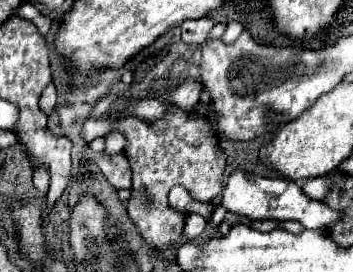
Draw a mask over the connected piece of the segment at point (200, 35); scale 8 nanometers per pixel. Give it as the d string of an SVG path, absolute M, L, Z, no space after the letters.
M201 17L201 19L187 19L181 25L181 37L185 43L205 43L209 37L209 31L213 29L213 21L209 17Z

